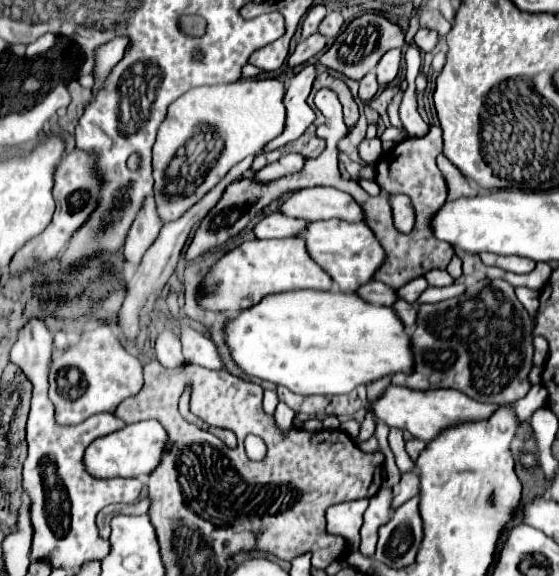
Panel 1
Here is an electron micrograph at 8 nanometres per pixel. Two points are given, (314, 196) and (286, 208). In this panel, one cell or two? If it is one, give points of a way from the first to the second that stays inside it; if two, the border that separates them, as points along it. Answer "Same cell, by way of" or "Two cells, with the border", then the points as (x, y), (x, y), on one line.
Same cell, by way of (300, 201)

